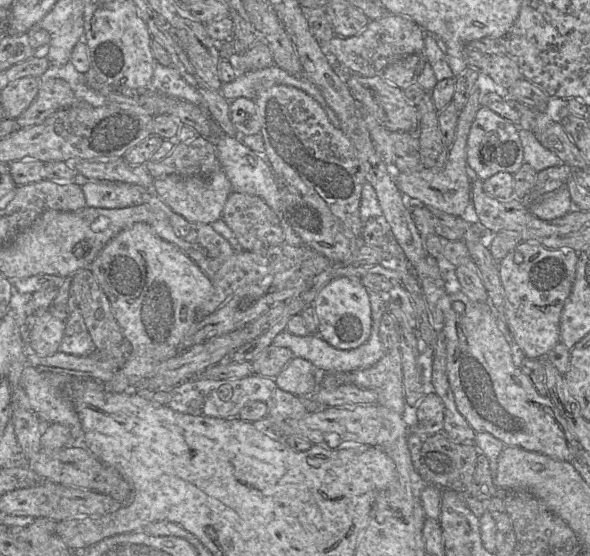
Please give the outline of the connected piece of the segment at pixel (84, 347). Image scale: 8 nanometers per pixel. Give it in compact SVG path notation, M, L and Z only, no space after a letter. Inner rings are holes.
M79 308L73 310L66 321L60 350L77 356L91 356L97 350L85 325Z

